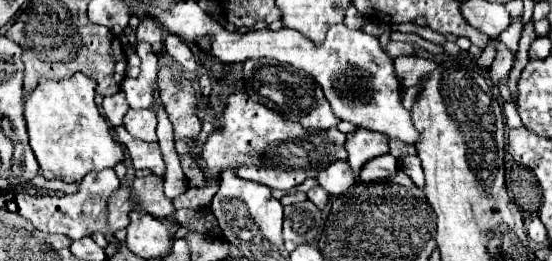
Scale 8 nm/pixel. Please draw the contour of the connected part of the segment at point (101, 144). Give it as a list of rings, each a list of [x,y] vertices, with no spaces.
[[[76,73],[64,81],[42,79],[32,95],[24,97],[24,119],[28,125],[30,147],[46,179],[80,183],[90,171],[112,169],[122,163],[124,149],[112,139],[106,119],[94,103],[94,81]]]

